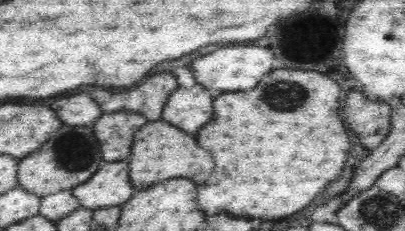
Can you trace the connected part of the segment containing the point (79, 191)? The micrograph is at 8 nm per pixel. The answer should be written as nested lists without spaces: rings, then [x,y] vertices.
[[[103,162],[101,168],[93,173],[91,180],[72,188],[81,207],[100,209],[127,202],[135,188],[129,182],[129,164],[127,162]]]

